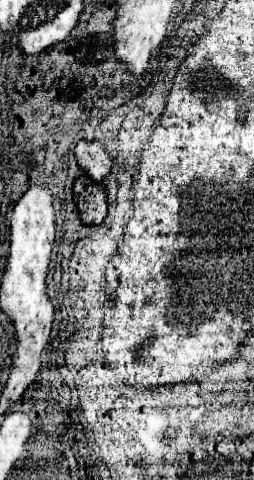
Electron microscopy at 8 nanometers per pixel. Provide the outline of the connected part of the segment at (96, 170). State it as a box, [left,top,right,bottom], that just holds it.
[75,140,113,180]

